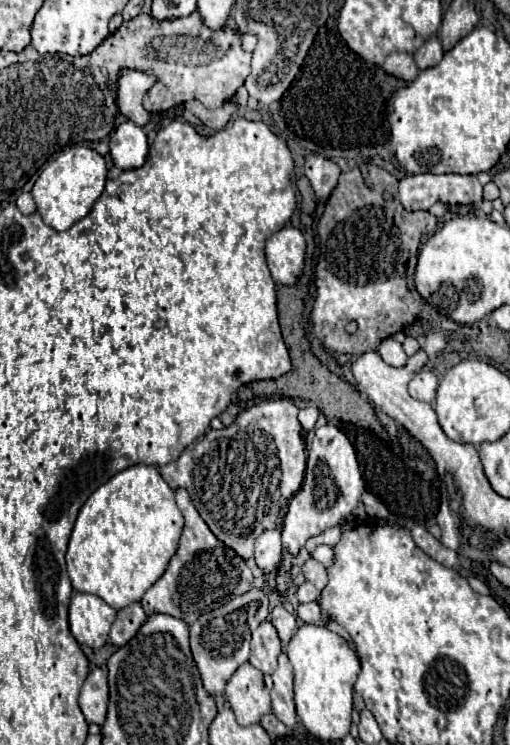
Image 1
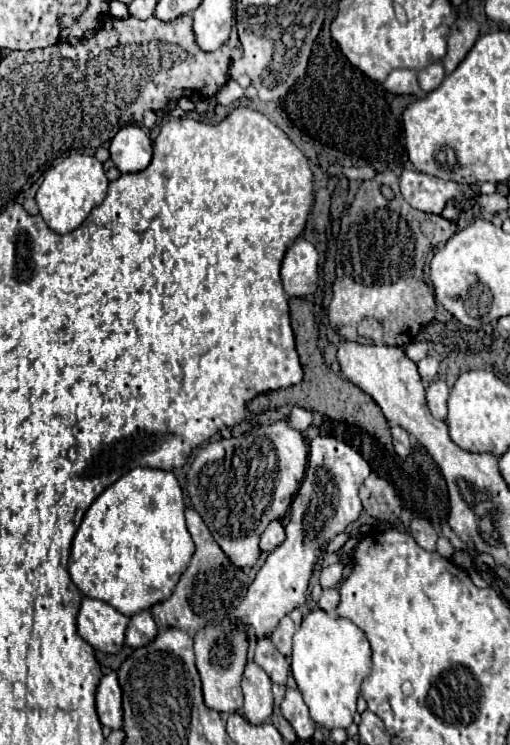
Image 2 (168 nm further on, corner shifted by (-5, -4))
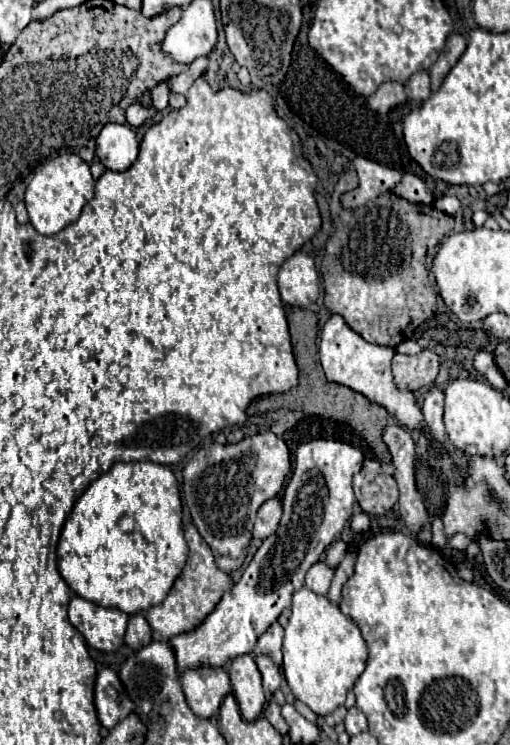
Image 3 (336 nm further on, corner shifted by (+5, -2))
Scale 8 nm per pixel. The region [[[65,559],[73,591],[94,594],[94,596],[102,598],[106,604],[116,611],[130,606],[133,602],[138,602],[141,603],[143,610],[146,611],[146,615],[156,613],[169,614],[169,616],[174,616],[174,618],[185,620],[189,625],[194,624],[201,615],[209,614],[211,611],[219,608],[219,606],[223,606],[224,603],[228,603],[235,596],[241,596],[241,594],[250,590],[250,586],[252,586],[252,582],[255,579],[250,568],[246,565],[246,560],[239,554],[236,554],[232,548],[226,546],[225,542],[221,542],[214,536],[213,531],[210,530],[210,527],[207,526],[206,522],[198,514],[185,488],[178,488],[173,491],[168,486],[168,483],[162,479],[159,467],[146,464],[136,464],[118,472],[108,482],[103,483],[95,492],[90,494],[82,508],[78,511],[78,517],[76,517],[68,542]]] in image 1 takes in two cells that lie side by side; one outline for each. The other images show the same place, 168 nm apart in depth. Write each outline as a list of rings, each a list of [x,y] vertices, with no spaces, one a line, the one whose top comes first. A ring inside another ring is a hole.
[[[136,464],[118,472],[118,474],[112,476],[108,482],[99,486],[95,492],[92,492],[86,502],[84,502],[82,508],[78,511],[78,517],[76,517],[68,542],[67,554],[65,555],[67,573],[73,591],[94,594],[94,596],[102,598],[106,604],[114,608],[116,611],[126,608],[126,606],[130,606],[133,602],[141,603],[145,592],[147,592],[149,588],[160,579],[162,574],[164,574],[166,567],[168,567],[170,559],[174,556],[179,544],[179,535],[182,533],[184,521],[182,511],[179,510],[175,502],[175,491],[173,491],[173,489],[168,486],[168,483],[162,479],[159,467],[146,464]]]
[[[185,488],[175,490],[175,502],[185,520],[179,544],[164,574],[145,592],[141,605],[146,615],[169,614],[192,625],[201,615],[209,614],[235,596],[250,590],[255,577],[246,560],[214,536]]]

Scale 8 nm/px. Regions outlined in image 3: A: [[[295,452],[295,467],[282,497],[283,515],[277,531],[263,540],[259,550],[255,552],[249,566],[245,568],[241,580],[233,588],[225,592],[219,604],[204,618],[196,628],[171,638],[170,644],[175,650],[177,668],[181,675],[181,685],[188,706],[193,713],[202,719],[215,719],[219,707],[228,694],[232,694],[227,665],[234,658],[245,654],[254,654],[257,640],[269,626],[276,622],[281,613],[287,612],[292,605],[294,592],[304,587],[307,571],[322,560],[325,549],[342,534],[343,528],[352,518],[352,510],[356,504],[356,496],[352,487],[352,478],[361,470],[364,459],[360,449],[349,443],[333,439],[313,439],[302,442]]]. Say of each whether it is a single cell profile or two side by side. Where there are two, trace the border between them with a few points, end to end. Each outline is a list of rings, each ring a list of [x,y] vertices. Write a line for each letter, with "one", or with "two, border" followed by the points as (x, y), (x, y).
A: two, border (226, 668), (219, 665), (209, 666), (201, 664), (195, 668), (187, 668), (180, 673)

